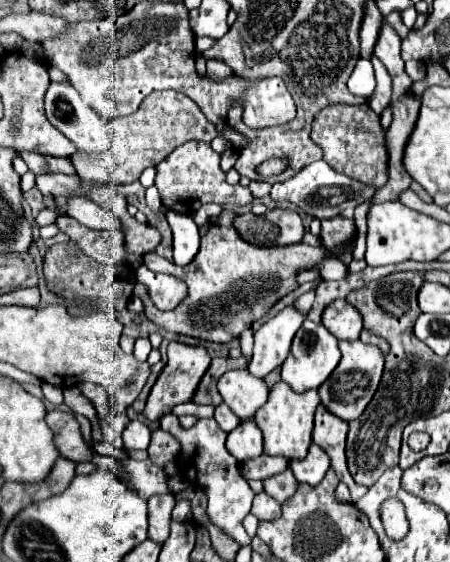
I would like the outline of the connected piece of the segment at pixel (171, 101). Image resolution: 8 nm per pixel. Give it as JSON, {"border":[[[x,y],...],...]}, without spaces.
{"border":[[[173,90],[154,91],[143,99],[141,107],[127,117],[117,117],[111,123],[111,149],[105,153],[81,153],[77,151],[71,161],[77,169],[77,175],[89,183],[101,185],[127,185],[139,181],[143,169],[159,165],[177,145],[197,139],[211,143],[217,135],[215,125],[207,121],[199,105],[183,93]]]}

